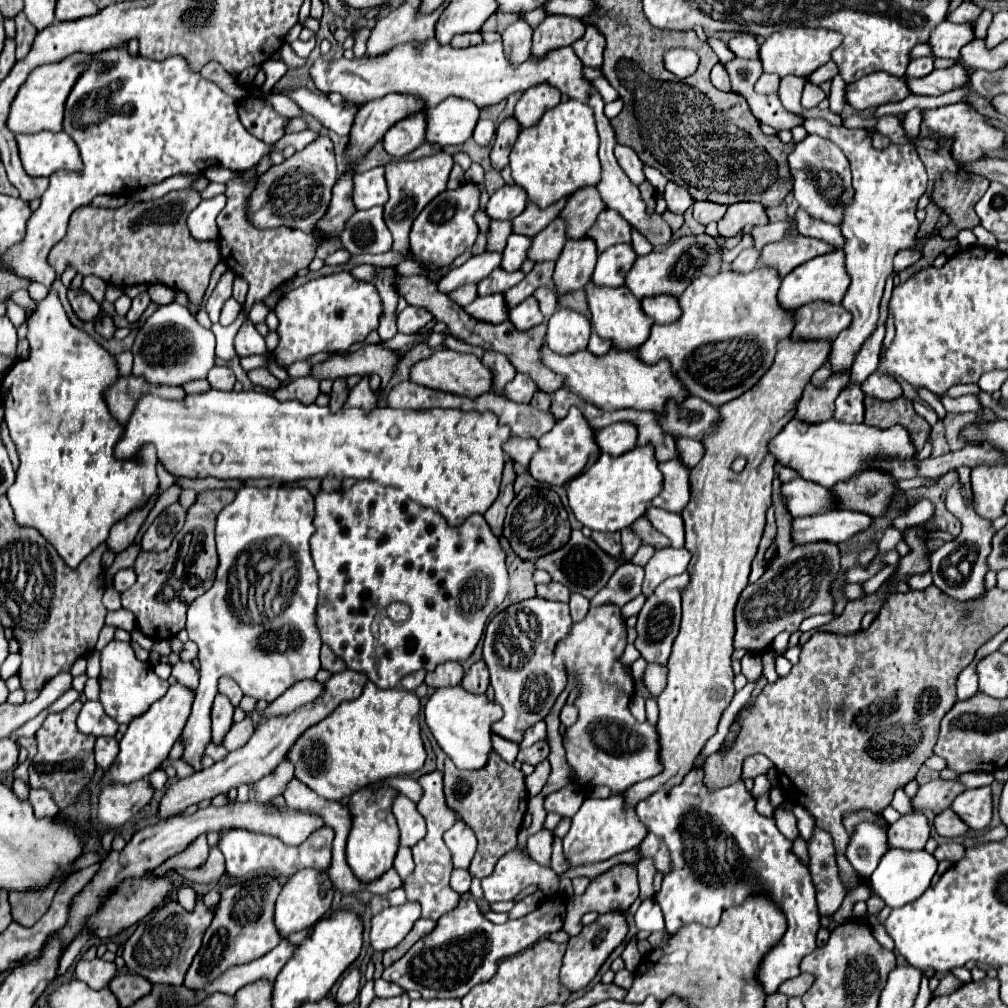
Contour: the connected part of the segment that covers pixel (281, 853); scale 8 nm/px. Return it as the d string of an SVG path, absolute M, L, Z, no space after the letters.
M327 826L313 832L299 846L287 846L279 838L273 838L267 834L233 830L233 832L227 832L225 836L221 836L219 850L225 856L225 866L227 866L227 872L231 876L251 878L257 874L273 874L277 878L283 878L283 876L291 876L303 868L317 868L317 870L329 868L329 864L331 864L331 842L333 842L333 830Z

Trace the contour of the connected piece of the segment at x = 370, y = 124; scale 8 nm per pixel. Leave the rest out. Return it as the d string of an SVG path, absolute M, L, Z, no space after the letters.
M387 94L363 104L351 128L351 142L347 148L349 162L361 160L365 152L377 144L393 124L421 110L425 110L423 102L417 96L407 94Z

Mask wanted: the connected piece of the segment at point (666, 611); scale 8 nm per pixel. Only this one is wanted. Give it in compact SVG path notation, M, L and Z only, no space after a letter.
M687 572L673 576L669 580L665 580L663 584L659 584L655 588L655 592L645 600L639 616L637 616L637 640L635 640L635 648L639 650L641 658L645 658L649 664L657 662L657 664L667 664L667 658L671 654L671 646L673 640L679 632L679 622L681 622L681 584L687 584Z

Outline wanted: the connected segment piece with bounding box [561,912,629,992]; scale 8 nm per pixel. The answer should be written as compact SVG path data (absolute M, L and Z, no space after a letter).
M607 912L607 914L601 914L593 924L583 926L581 934L567 942L567 952L561 968L561 982L571 992L585 988L593 980L597 970L603 966L603 962L609 958L609 954L625 940L627 932L629 932L629 924L625 920L625 912Z

